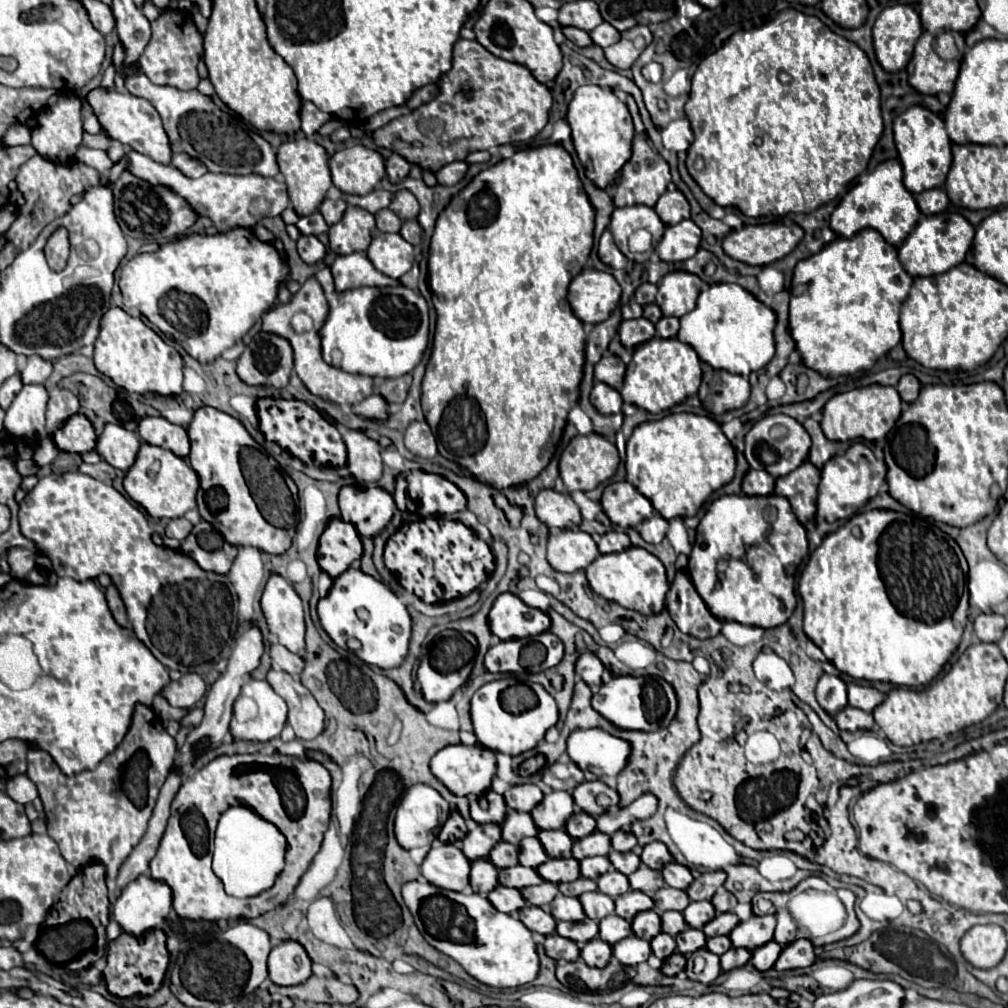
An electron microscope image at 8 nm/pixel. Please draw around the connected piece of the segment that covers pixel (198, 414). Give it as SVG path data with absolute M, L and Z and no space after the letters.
M205 405L193 413L193 421L187 427L187 435L191 443L191 453L187 461L199 475L197 507L201 517L213 523L213 527L217 527L217 531L225 537L227 543L233 543L237 547L251 545L273 555L285 553L291 547L291 539L295 531L273 527L263 519L241 475L241 467L239 467L241 447L257 447L255 439L247 433L241 421L215 407Z

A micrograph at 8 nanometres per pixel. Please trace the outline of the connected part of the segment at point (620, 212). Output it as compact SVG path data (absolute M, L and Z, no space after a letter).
M631 205L631 207L621 207L615 209L611 215L611 223L609 223L609 231L613 233L613 239L617 243L617 247L621 249L621 253L631 259L631 261L647 261L649 253L631 253L629 251L629 235L637 229L647 229L653 235L653 249L657 247L657 243L661 241L661 235L665 231L665 225L661 223L659 215L655 213L653 207L645 207L645 205Z

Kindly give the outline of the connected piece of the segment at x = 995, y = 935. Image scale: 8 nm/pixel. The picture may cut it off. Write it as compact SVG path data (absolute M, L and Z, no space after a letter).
M975 925L961 939L963 957L979 969L1001 963L1007 951L1007 937L999 925Z

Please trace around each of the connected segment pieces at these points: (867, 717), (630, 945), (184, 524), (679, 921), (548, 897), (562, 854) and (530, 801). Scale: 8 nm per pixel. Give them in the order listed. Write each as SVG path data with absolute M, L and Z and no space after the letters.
M845 707L843 711L839 711L835 715L835 723L839 729L845 729L845 731L861 731L861 729L871 731L875 727L873 715L855 707Z
M629 935L613 945L613 957L619 959L621 965L639 965L647 961L649 955L651 955L649 943L635 935Z
M179 517L179 519L171 519L171 521L167 523L165 533L167 533L167 537L173 537L173 539L183 541L183 539L189 535L191 529L193 529L193 523L189 523L185 517Z
M665 911L661 915L661 931L663 933L669 933L669 935L675 937L685 927L687 927L687 923L685 923L685 919L683 919L683 915L679 911Z
M543 881L543 883L537 885L537 887L523 887L519 893L521 893L521 897L523 897L527 903L545 909L545 907L555 899L555 895L557 895L559 891L557 891L557 885L555 885L555 883Z
M563 829L539 831L537 839L541 841L541 845L543 845L543 849L545 849L545 853L549 857L559 857L559 859L569 859L571 857L573 841L571 841L571 837Z
M513 785L503 793L503 799L515 811L531 811L543 799L543 793L537 785Z

